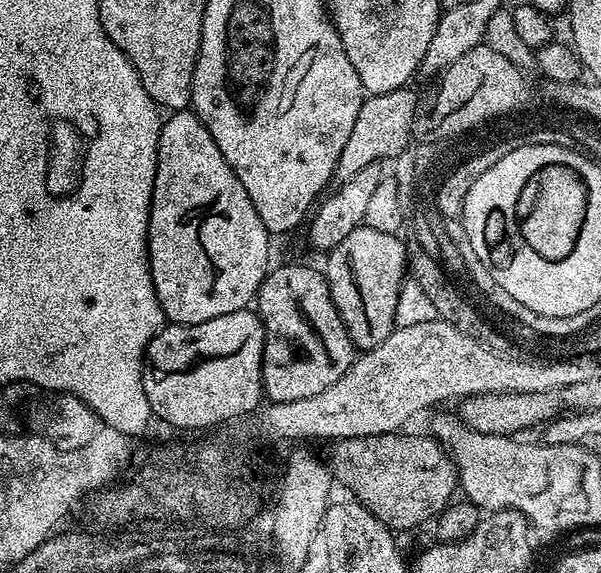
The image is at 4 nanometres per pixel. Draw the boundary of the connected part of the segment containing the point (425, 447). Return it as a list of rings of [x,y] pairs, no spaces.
[[[396,432],[380,433],[377,436],[350,437],[337,440],[331,445],[332,453],[326,456],[326,463],[332,473],[333,481],[352,491],[351,499],[391,530],[416,528],[419,524],[431,521],[448,507],[458,492],[456,463],[452,461],[447,448],[431,435],[402,436]]]

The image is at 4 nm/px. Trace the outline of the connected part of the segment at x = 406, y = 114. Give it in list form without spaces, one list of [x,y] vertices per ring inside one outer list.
[[[393,93],[369,95],[358,110],[358,118],[354,118],[354,130],[350,130],[350,138],[346,138],[346,146],[342,146],[342,154],[338,158],[338,166],[334,177],[337,185],[342,185],[358,170],[377,162],[391,162],[393,152],[398,152],[401,145],[409,142],[413,132],[413,109],[404,104],[392,104]]]

